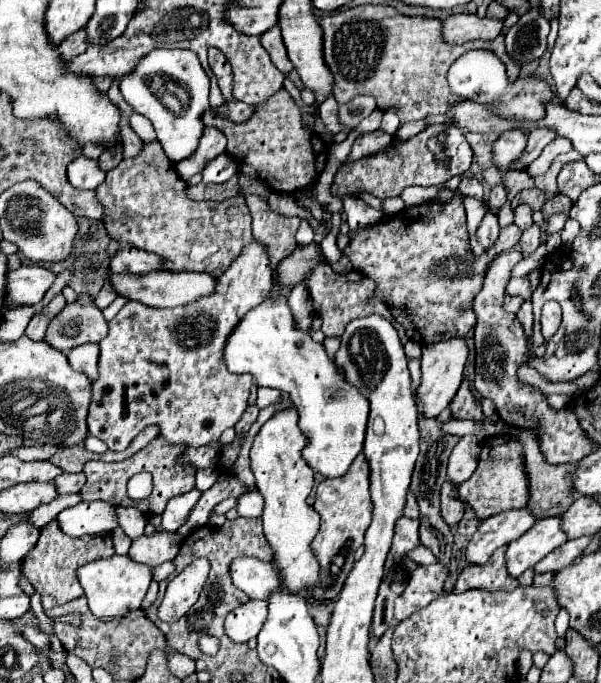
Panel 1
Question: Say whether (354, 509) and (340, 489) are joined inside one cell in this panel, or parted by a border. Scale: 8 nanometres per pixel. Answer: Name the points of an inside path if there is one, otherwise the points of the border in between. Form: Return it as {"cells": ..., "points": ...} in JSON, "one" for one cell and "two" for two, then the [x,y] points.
{"cells":"one","points":[[350,499]]}

